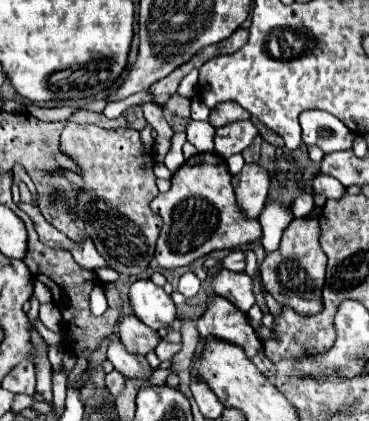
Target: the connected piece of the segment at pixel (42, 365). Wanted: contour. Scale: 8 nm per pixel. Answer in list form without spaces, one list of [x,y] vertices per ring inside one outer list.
[[[31,328],[31,342],[37,348],[37,392],[43,396],[43,400],[47,404],[53,402],[53,394],[51,394],[51,364],[47,360],[47,350],[49,346],[43,342],[43,338],[39,336],[39,332],[35,328]]]

